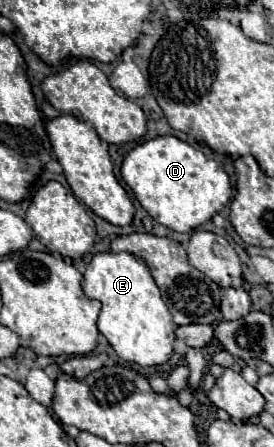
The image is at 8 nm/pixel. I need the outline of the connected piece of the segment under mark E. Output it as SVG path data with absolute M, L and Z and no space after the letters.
M96 253L88 263L82 279L82 291L102 303L98 331L114 347L116 355L138 365L162 365L172 355L174 321L160 297L154 277L138 257L130 253Z

